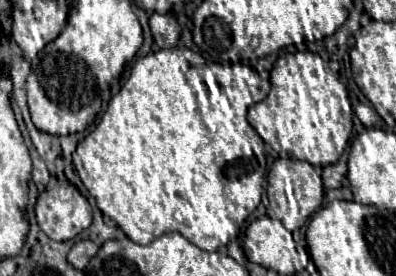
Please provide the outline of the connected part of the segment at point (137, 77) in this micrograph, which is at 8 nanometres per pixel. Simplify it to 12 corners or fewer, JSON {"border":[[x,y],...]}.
{"border":[[151,52],[77,146],[137,244],[241,233],[266,166],[241,62]]}

